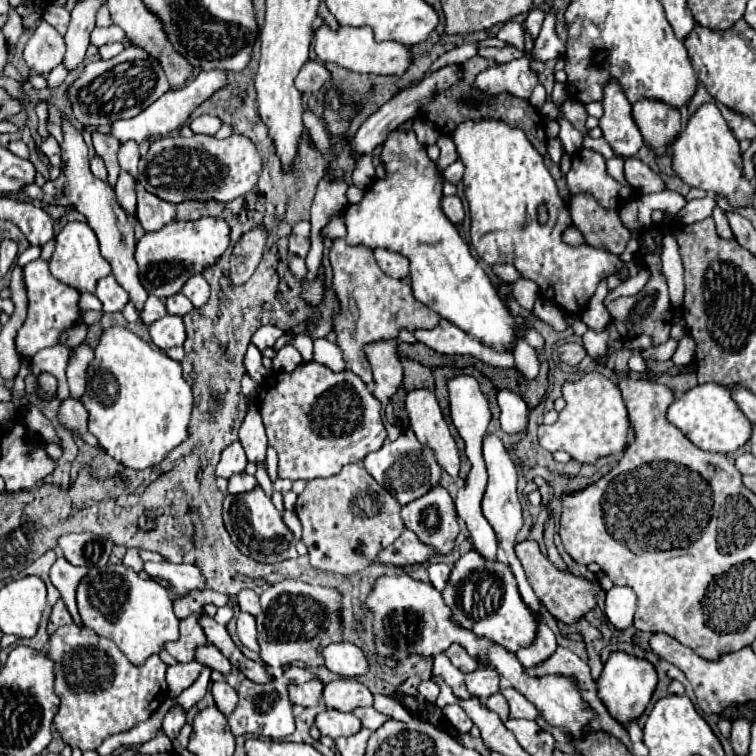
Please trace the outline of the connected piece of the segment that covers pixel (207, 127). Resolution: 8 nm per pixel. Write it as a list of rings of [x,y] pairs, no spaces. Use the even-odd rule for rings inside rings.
[[[203,114],[203,116],[197,116],[191,120],[189,128],[195,132],[195,134],[215,134],[219,128],[221,128],[221,120],[217,116],[209,116],[209,114]]]

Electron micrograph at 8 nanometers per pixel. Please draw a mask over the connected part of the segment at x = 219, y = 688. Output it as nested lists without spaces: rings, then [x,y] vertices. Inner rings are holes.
[[[213,682],[211,684],[211,694],[213,694],[215,706],[225,716],[229,716],[233,712],[233,706],[237,706],[237,692],[227,682]]]

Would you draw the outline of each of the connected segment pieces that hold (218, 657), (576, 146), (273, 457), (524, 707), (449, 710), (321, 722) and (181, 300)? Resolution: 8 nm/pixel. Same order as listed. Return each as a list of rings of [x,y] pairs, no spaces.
[[[205,644],[205,646],[195,648],[195,660],[201,662],[203,666],[209,666],[213,670],[219,670],[221,674],[229,674],[231,672],[229,660],[213,644]]]
[[[563,116],[557,118],[557,122],[559,122],[559,126],[561,126],[559,138],[561,138],[561,142],[563,142],[565,152],[567,152],[569,156],[577,154],[577,150],[581,150],[581,142],[583,142],[581,132],[579,132],[577,128],[573,128],[573,124],[571,124],[567,118],[563,118]]]
[[[273,448],[267,450],[265,462],[267,462],[267,474],[269,474],[269,480],[275,482],[275,480],[277,480],[277,452],[275,452]]]
[[[505,688],[505,690],[501,690],[501,694],[505,696],[505,700],[511,706],[511,718],[535,720],[539,716],[537,710],[535,710],[535,706],[523,694],[519,694],[515,688]]]
[[[449,704],[443,708],[443,714],[447,716],[447,720],[457,728],[459,734],[467,734],[473,726],[473,722],[470,720],[469,716],[461,710],[461,706],[457,704]]]
[[[325,710],[317,714],[315,720],[321,736],[329,736],[333,740],[341,736],[353,736],[361,730],[361,720],[353,712],[339,712],[339,710]]]
[[[175,294],[173,298],[167,298],[165,306],[167,306],[167,312],[175,314],[175,316],[185,316],[193,310],[193,304],[183,294]]]

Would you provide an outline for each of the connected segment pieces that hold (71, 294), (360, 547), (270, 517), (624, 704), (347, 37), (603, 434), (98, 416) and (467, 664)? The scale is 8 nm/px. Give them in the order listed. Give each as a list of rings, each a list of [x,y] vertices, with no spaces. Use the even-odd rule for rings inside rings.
[[[45,260],[29,262],[23,268],[23,276],[25,276],[29,308],[27,308],[27,320],[21,326],[21,330],[17,332],[15,346],[17,346],[17,352],[23,360],[31,360],[39,350],[49,348],[49,346],[57,346],[61,334],[81,320],[81,308],[79,308],[81,294],[75,288],[53,278],[49,272],[49,264]]]
[[[349,464],[329,478],[309,480],[297,498],[295,512],[303,524],[303,542],[309,550],[311,564],[343,576],[369,566],[405,530],[399,516],[399,502],[361,464]]]
[[[261,486],[249,490],[249,492],[243,492],[243,494],[225,496],[223,520],[225,520],[225,528],[231,534],[235,546],[245,556],[249,556],[257,562],[273,564],[273,562],[281,562],[281,560],[299,556],[295,550],[295,538],[293,538],[291,530],[287,528],[281,512],[273,506],[273,502],[267,498],[267,494],[263,492]]]
[[[611,652],[597,680],[597,686],[599,686],[599,698],[607,706],[609,714],[613,714],[613,718],[617,718],[623,726],[627,726],[627,722],[639,718],[645,706],[649,704],[653,690],[657,686],[657,672],[653,664],[647,662],[645,658],[637,658],[627,652]]]
[[[321,26],[315,32],[315,52],[321,62],[335,62],[347,70],[353,72],[367,72],[367,74],[381,74],[381,76],[403,76],[407,68],[413,62],[413,54],[407,46],[401,46],[399,42],[377,42],[373,38],[373,30],[369,26],[363,28],[351,28],[351,26],[339,26],[337,32],[329,30],[329,26]]]
[[[589,372],[575,382],[565,382],[563,398],[567,406],[559,412],[559,420],[551,426],[539,426],[539,444],[545,450],[565,450],[581,464],[595,464],[603,456],[615,456],[627,448],[629,418],[621,392],[615,382],[599,372]]]
[[[115,326],[101,336],[95,360],[89,366],[83,404],[89,412],[87,430],[125,468],[145,470],[157,466],[189,436],[193,392],[183,378],[181,364],[127,328]]]
[[[451,646],[445,654],[449,656],[449,660],[451,660],[461,672],[473,672],[473,670],[479,668],[479,664],[477,664],[473,658],[469,658],[469,654],[465,654],[465,648],[463,648],[463,646]]]

